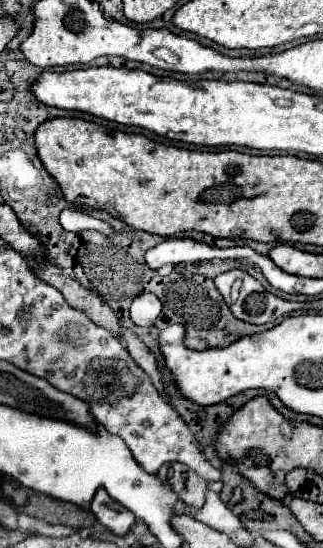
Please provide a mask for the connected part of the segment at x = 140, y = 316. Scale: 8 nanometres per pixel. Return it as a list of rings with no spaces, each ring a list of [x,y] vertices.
[[[142,294],[132,302],[130,318],[136,326],[150,326],[152,324],[146,310],[156,310],[156,296],[154,294]]]

